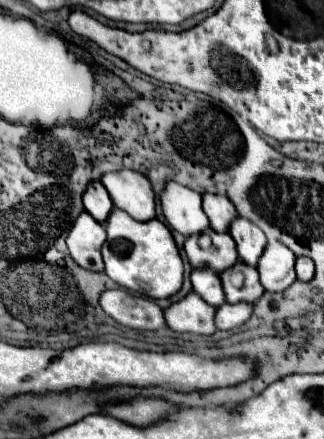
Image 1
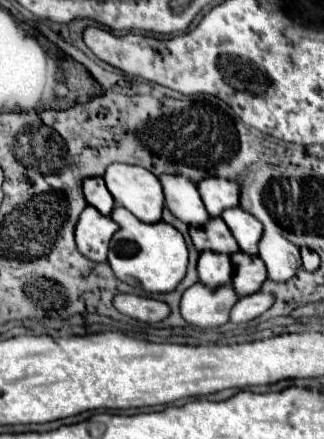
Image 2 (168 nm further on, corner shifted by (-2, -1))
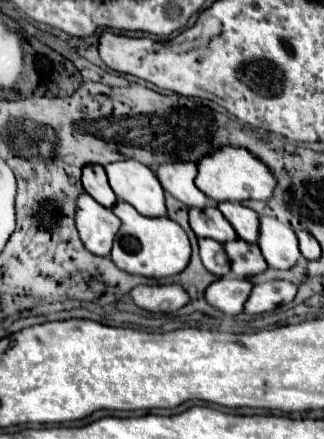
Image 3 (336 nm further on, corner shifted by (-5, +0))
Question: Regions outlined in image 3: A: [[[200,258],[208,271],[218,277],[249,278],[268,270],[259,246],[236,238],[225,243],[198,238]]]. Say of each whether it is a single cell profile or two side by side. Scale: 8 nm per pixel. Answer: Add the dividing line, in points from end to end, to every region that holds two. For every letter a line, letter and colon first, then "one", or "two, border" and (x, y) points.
A: two, border (222, 243), (227, 259), (231, 274)

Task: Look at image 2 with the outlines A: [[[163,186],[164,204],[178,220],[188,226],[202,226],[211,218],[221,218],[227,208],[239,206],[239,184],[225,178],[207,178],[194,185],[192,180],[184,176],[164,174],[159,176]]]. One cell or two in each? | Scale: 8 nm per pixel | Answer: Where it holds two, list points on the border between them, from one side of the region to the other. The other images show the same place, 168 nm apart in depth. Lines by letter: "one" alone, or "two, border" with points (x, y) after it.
A: two, border (197, 185), (196, 188), (201, 201), (211, 217)

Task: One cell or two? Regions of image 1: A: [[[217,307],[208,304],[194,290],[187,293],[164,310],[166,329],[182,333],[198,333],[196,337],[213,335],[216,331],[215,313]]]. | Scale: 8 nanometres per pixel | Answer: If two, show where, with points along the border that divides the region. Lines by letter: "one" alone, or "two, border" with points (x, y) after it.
A: one

